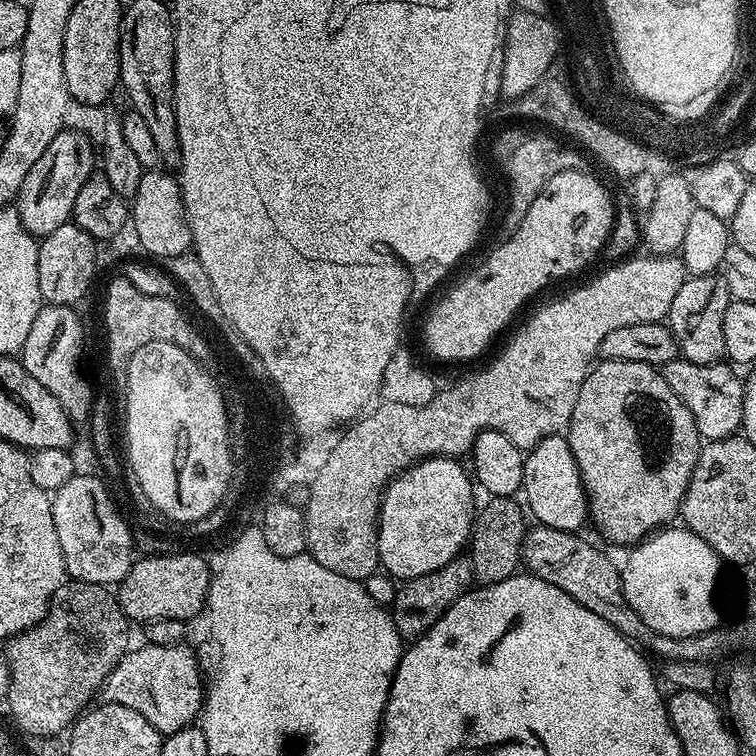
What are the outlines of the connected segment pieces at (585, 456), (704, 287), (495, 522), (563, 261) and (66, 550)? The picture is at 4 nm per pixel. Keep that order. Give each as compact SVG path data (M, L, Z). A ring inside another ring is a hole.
M600 360L578 390L566 435L588 497L591 523L596 523L610 543L635 546L677 519L698 462L702 437L690 410L670 390L659 367L646 362Z
M723 275L688 276L674 294L666 317L668 329L674 334L679 355L695 364L719 364L725 359L722 320L730 303L728 282Z
M495 496L487 502L488 504L485 507L483 505L475 517L470 537L472 575L473 579L482 586L504 581L517 573L519 569L517 566L522 562L524 536L528 529L525 513L513 497Z
M573 166L567 168L562 174L554 174L554 178L550 178L550 182L546 182L543 192L538 194L538 198L534 198L534 203L530 205L530 211L526 213L526 218L522 218L522 226L518 226L518 230L514 230L507 238L488 257L484 260L484 265L477 272L469 274L465 280L460 280L452 289L449 290L448 296L444 296L432 308L432 313L428 316L428 321L424 324L424 344L437 356L440 360L472 360L475 356L480 356L488 348L488 343L511 322L516 316L516 311L531 298L535 292L540 292L547 286L551 280L560 280L563 276L568 276L571 272L576 272L579 268L584 268L596 256L596 251L603 249L608 243L608 236L612 232L612 217L614 215L614 200L608 192L591 176L588 172L579 172L579 167Z
M73 474L61 488L51 493L54 530L58 530L58 542L62 546L64 571L71 579L81 580L87 584L116 586L126 578L134 563L132 530L129 521L126 522L120 517L111 494L104 489L105 481L99 475L96 476Z

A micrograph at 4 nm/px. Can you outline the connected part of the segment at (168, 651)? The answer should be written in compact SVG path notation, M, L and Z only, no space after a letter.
M145 643L144 648L133 647L125 652L104 683L103 699L109 704L121 704L130 706L130 710L138 710L138 714L142 714L142 718L146 718L146 722L162 734L189 727L201 715L206 684L200 681L199 658L186 644Z

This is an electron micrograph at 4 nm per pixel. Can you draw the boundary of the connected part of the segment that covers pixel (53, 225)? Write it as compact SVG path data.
M71 130L59 132L54 142L46 146L42 158L30 166L30 174L22 178L22 186L14 201L18 218L30 235L37 238L49 236L58 230L58 226L72 220L74 198L78 198L78 190L82 190L84 183L94 175L97 164L94 144L92 148L91 142L82 133Z

